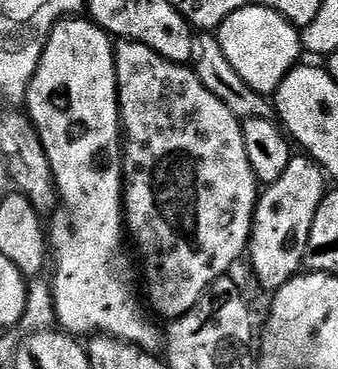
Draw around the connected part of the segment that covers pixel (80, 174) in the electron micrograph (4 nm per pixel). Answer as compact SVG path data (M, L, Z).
M66 16L54 25L54 31L50 34L50 39L46 41L44 52L40 56L40 64L30 81L30 87L24 99L25 109L28 111L34 126L40 132L40 140L44 144L44 152L48 152L48 164L52 164L54 180L58 183L58 197L60 207L57 209L56 216L61 219L48 234L48 246L52 251L52 266L54 262L54 278L52 277L52 293L54 296L54 316L57 325L65 333L71 336L93 335L97 332L102 336L120 338L124 342L130 342L142 350L151 352L157 351L160 346L160 330L157 330L148 319L142 315L144 302L134 291L134 286L126 277L130 274L130 262L126 259L126 250L122 247L122 234L124 238L124 179L122 176L122 144L124 135L122 132L122 117L118 107L118 81L116 80L116 60L114 59L115 43L111 35L100 29L94 21L86 16Z

